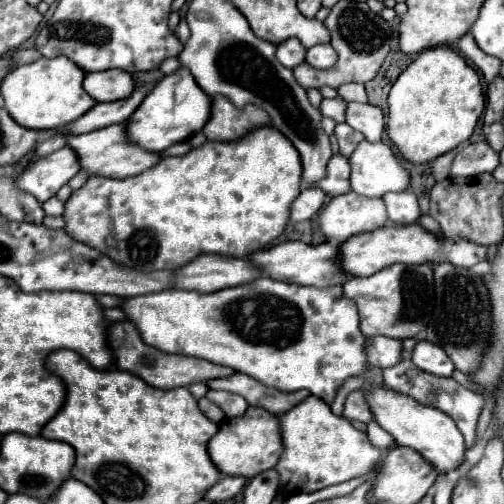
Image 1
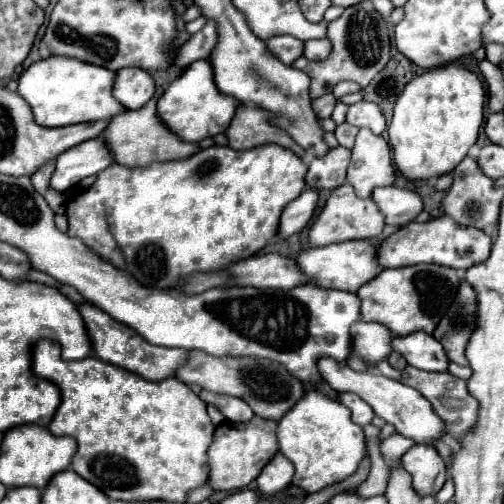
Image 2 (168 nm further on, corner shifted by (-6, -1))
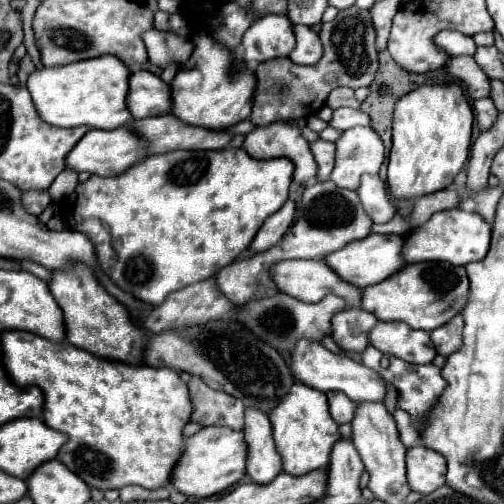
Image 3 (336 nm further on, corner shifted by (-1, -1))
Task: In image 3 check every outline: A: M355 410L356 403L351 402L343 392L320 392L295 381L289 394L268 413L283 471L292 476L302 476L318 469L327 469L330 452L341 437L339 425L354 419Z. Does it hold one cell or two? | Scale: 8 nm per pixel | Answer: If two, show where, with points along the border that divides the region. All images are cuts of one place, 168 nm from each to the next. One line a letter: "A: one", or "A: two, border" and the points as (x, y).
A: two, border (326, 393), (327, 410), (338, 425)

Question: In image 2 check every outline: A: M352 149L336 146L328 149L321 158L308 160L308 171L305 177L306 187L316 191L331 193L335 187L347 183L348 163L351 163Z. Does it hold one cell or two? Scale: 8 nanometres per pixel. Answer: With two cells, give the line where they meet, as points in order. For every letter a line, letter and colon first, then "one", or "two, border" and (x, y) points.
A: one

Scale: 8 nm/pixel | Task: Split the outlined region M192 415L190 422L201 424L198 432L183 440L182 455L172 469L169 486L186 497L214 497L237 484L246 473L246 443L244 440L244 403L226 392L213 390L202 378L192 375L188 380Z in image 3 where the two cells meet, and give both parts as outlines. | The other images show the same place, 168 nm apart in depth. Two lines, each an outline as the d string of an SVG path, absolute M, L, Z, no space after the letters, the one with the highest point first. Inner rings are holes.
M195 375L188 380L187 388L192 408L190 422L196 422L203 427L224 426L243 431L245 407L239 398L213 390L202 378Z
M206 426L183 440L182 455L172 469L169 486L186 497L214 497L237 484L246 473L246 443L243 431L224 426Z

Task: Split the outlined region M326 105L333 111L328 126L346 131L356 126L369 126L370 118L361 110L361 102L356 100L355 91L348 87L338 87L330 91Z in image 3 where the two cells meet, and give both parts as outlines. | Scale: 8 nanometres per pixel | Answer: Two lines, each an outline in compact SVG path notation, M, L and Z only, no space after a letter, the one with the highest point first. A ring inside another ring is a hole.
M338 87L331 90L326 105L328 105L332 111L343 107L361 109L361 102L356 100L355 91L348 87Z
M343 107L333 110L332 119L327 124L333 129L346 131L356 126L369 126L370 118L361 109Z

